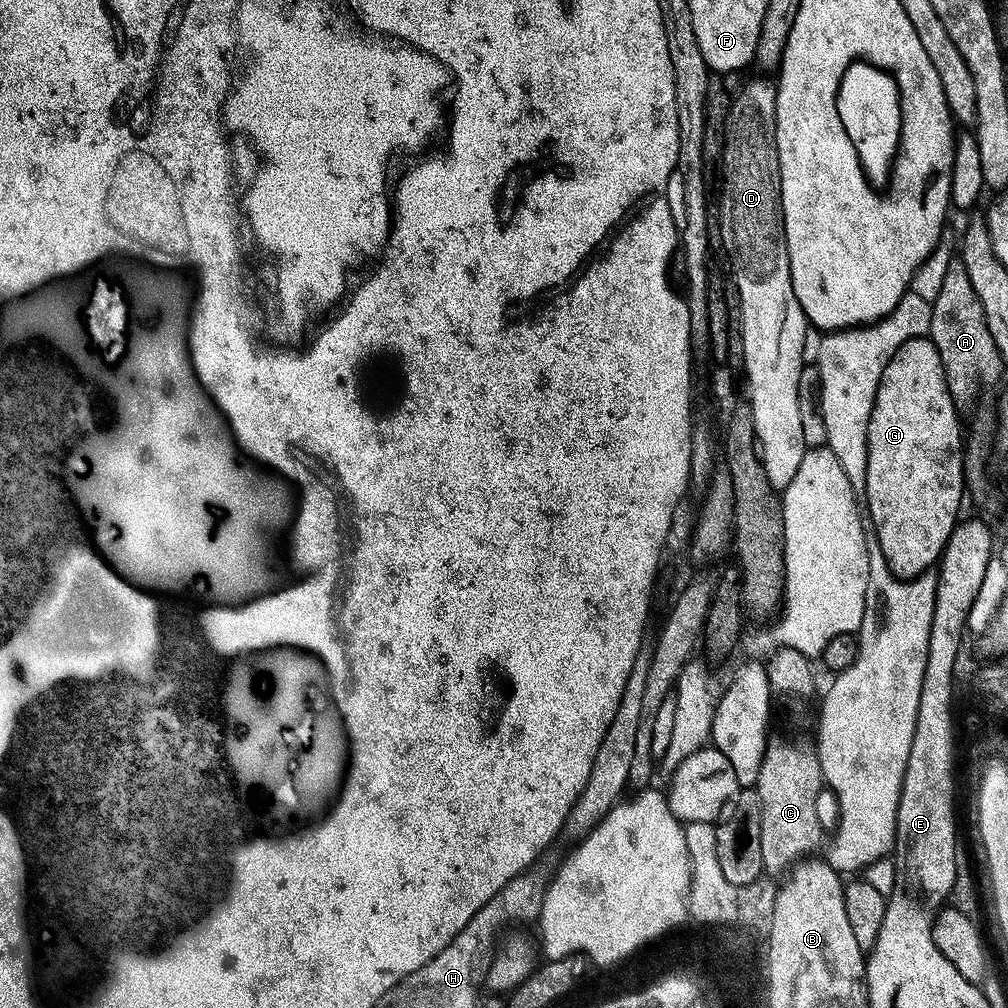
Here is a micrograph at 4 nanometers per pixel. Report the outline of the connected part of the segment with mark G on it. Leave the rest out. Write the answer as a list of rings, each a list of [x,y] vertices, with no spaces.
[[[919,336],[898,346],[894,358],[886,362],[886,370],[882,370],[874,410],[870,414],[870,422],[866,425],[868,465],[863,499],[868,500],[866,516],[888,568],[902,580],[925,575],[931,569],[928,567],[931,564],[933,567],[939,561],[961,515],[960,503],[966,500],[963,474],[966,432],[962,426],[960,429],[959,415],[961,416],[961,413],[947,389],[942,358],[939,357],[934,342]]]

